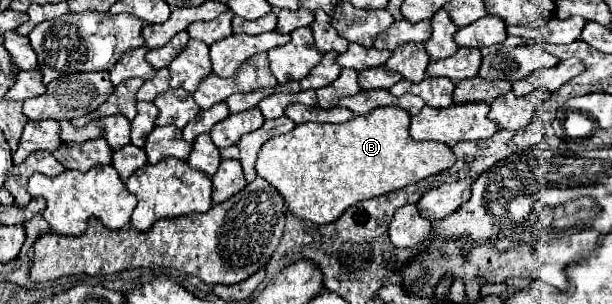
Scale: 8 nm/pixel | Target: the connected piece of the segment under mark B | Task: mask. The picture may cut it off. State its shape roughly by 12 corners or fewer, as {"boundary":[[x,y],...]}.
{"boundary":[[389,105],[301,123],[255,169],[317,225],[449,169]]}

